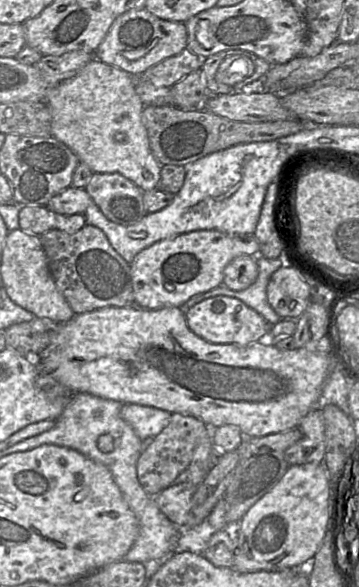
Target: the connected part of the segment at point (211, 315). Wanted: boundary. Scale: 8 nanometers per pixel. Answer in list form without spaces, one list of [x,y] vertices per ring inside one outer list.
[[[225,295],[209,297],[196,303],[185,311],[185,317],[190,330],[211,343],[247,345],[258,341],[274,325],[241,300]]]

